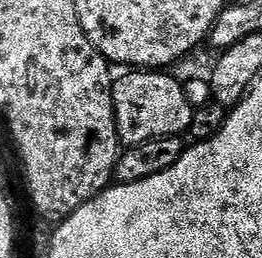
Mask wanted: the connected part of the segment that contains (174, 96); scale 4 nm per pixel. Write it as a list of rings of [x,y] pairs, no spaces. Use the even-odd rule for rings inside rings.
[[[131,69],[126,73],[123,73],[123,76],[121,76],[120,79],[118,76],[118,78],[114,80],[111,88],[111,96],[113,97],[113,105],[115,106],[115,120],[117,121],[117,133],[119,134],[120,144],[126,145],[127,147],[136,147],[145,141],[153,141],[157,137],[165,137],[166,135],[182,136],[184,133],[189,131],[190,123],[193,121],[196,108],[192,107],[191,103],[185,97],[185,93],[183,92],[183,83],[180,82],[180,80],[175,80],[173,76],[167,74],[171,73],[164,73],[159,69]]]

